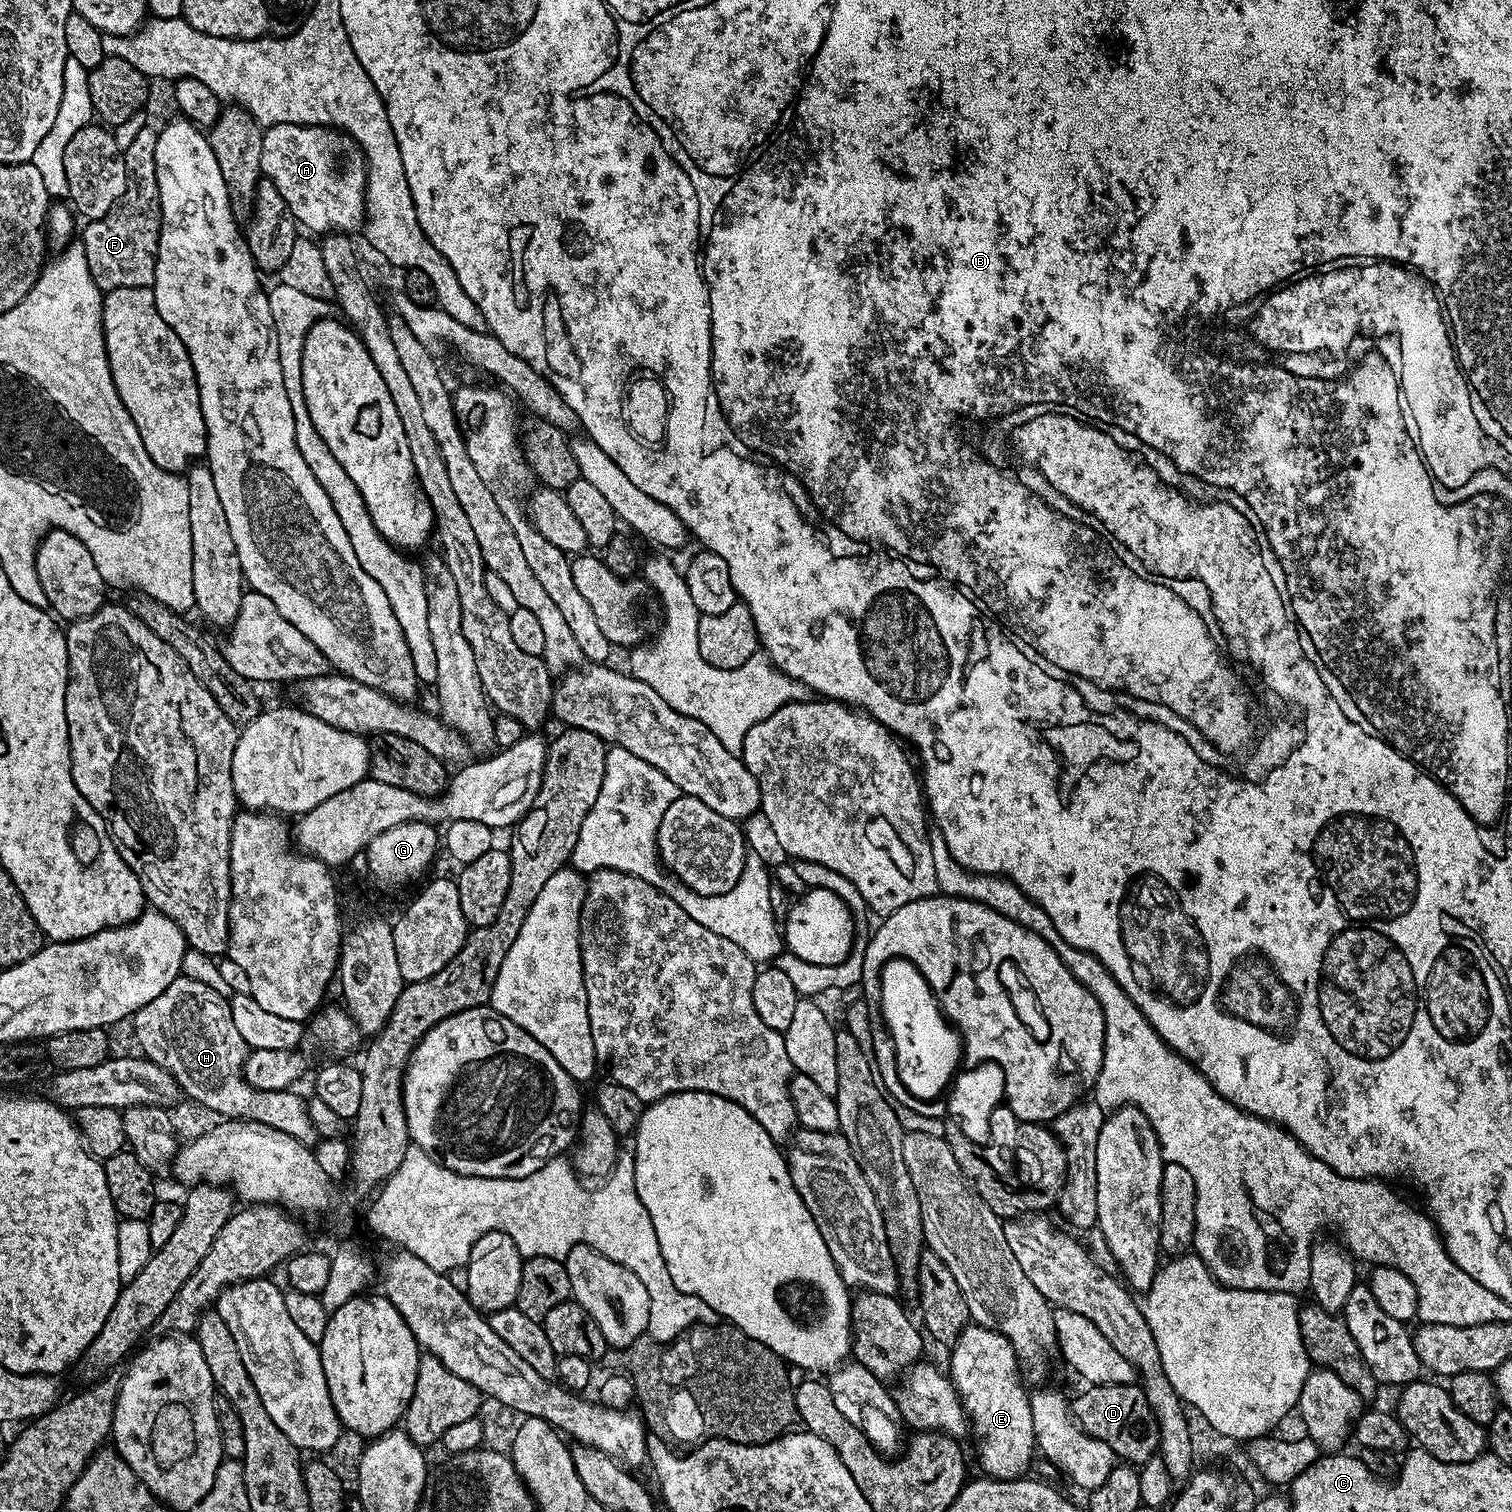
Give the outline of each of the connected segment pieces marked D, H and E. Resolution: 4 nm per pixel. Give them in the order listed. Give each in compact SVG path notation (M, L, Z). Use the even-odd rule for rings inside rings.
M1139 1383L1093 1384L1085 1389L1081 1396L1073 1395L1070 1400L1071 1415L1085 1432L1107 1442L1121 1461L1132 1466L1145 1464L1151 1456L1157 1455L1160 1446L1158 1422Z
M180 975L177 980L170 982L170 986L166 986L166 990L162 990L162 994L158 994L158 998L154 998L154 1002L146 1002L146 1006L142 1006L142 1010L138 1010L136 1015L131 1017L131 1024L136 1031L136 1044L141 1048L139 1051L143 1059L152 1060L160 1068L167 1070L175 1078L181 1093L197 1100L201 1109L209 1108L218 1111L225 1118L253 1120L277 1128L309 1146L317 1143L318 1135L311 1124L309 1105L304 1105L303 1098L296 1090L259 1092L257 1088L250 1087L244 1079L242 1069L250 1051L249 1046L242 1034L238 1034L238 1026L234 1026L231 1003L222 994L210 990L210 986Z
M975 1322L960 1331L960 1337L951 1345L952 1361L946 1367L960 1401L964 1413L968 1416L971 1431L976 1432L976 1448L980 1451L980 1464L985 1468L989 1477L998 1480L1018 1480L1032 1464L1032 1455L1037 1455L1036 1435L1034 1434L1033 1415L1030 1414L1030 1392L1024 1389L1020 1376L1016 1373L1018 1361L1014 1346L1001 1334Z

